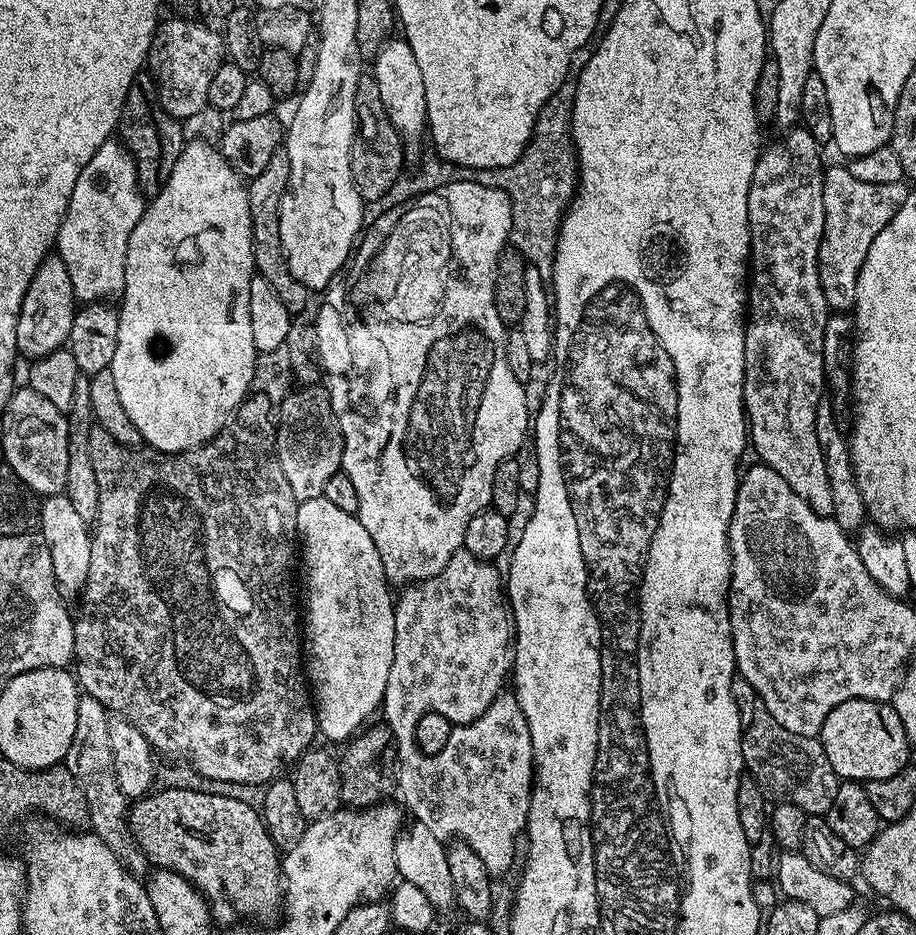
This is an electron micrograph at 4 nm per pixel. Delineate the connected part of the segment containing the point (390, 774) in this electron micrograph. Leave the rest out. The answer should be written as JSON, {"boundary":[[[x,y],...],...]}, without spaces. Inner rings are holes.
{"boundary":[[[384,722],[373,723],[347,741],[340,762],[340,799],[356,810],[387,801],[398,784],[398,761],[392,731]],[[393,787],[393,790],[392,790]]]}

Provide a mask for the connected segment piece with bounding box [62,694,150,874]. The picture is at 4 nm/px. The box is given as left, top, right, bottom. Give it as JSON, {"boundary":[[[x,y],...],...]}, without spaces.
{"boundary":[[[81,695],[78,702],[78,722],[74,725],[74,742],[62,764],[74,774],[78,782],[80,795],[84,798],[86,820],[92,823],[89,824],[91,831],[95,832],[98,838],[102,838],[102,842],[106,842],[110,850],[114,850],[114,854],[120,857],[129,872],[147,873],[150,861],[136,845],[132,829],[128,827],[129,797],[122,794],[118,778],[114,774],[114,754],[110,746],[110,713],[102,706],[102,702],[98,702],[98,698]]]}

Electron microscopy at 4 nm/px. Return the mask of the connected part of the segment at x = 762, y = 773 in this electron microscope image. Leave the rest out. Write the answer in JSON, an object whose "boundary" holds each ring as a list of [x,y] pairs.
{"boundary":[[[760,699],[754,702],[754,722],[743,725],[742,758],[747,775],[754,777],[760,787],[772,792],[785,804],[798,806],[808,816],[823,817],[834,803],[834,794],[842,782],[836,775],[826,750],[815,736],[803,736],[786,730],[764,708]]]}

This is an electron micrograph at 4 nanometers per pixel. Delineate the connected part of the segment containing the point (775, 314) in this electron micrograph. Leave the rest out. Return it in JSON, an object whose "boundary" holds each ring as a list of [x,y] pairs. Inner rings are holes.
{"boundary":[[[793,126],[783,133],[781,140],[776,140],[772,145],[765,147],[760,153],[760,159],[754,166],[754,178],[750,182],[748,191],[748,228],[752,231],[752,246],[750,249],[750,287],[746,292],[746,327],[744,330],[744,410],[750,425],[750,444],[756,447],[756,452],[761,461],[773,468],[814,510],[819,516],[831,516],[834,510],[834,497],[830,490],[830,477],[826,475],[826,458],[824,448],[818,442],[816,429],[816,411],[826,392],[824,378],[824,363],[822,362],[822,336],[826,330],[826,322],[830,309],[826,302],[826,294],[822,294],[820,281],[820,243],[824,241],[824,172],[820,168],[821,145],[812,137],[811,133],[803,126]]]}

